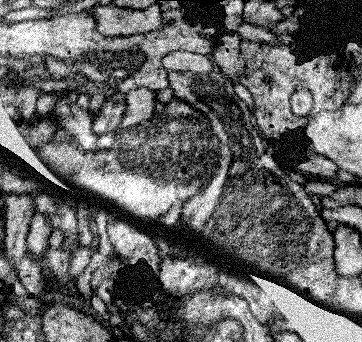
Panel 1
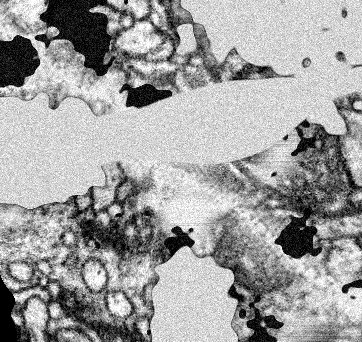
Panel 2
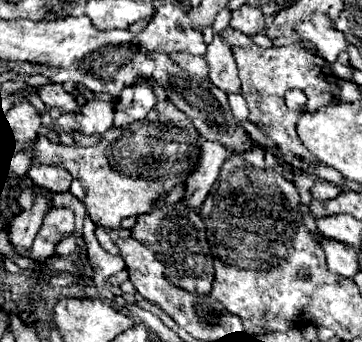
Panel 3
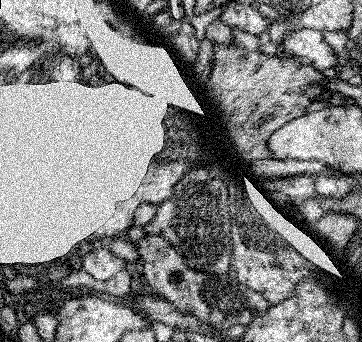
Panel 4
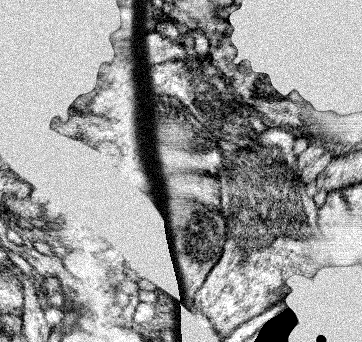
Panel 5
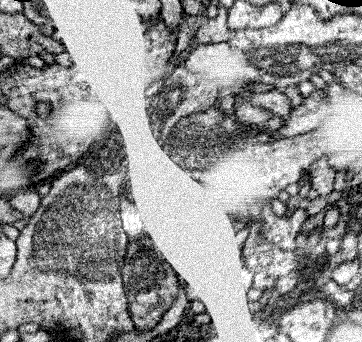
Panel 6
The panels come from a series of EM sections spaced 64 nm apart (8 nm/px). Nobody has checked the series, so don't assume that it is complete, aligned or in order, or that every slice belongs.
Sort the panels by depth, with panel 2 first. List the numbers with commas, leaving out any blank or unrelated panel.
2, 5, 6, 1, 3, 4

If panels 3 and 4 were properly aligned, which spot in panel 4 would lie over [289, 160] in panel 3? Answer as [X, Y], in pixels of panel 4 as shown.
[268, 173]

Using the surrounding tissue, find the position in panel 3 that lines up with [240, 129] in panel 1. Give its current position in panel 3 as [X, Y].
[229, 130]

